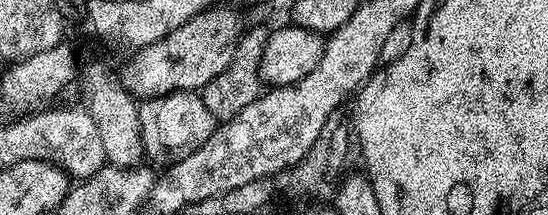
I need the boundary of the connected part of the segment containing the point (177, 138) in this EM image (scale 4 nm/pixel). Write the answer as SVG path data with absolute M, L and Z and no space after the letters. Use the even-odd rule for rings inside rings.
M199 92L167 93L161 97L150 97L139 102L140 126L144 156L149 162L157 161L160 167L167 167L186 159L217 127L217 119L206 111L206 103Z

